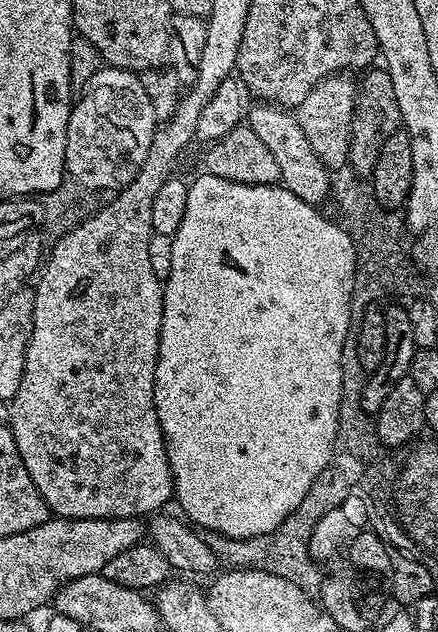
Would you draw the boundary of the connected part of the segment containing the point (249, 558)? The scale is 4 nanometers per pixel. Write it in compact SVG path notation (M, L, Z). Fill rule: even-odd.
M325 477L315 487L309 489L300 506L291 512L271 533L261 537L242 539L221 536L217 532L208 530L204 537L222 566L263 568L270 574L280 575L289 582L297 584L306 594L316 598L321 593L323 574L321 575L317 563L309 563L307 535L311 531L311 525L317 521L317 517L326 510L325 507L331 507L339 499L341 497L327 497L327 477Z

